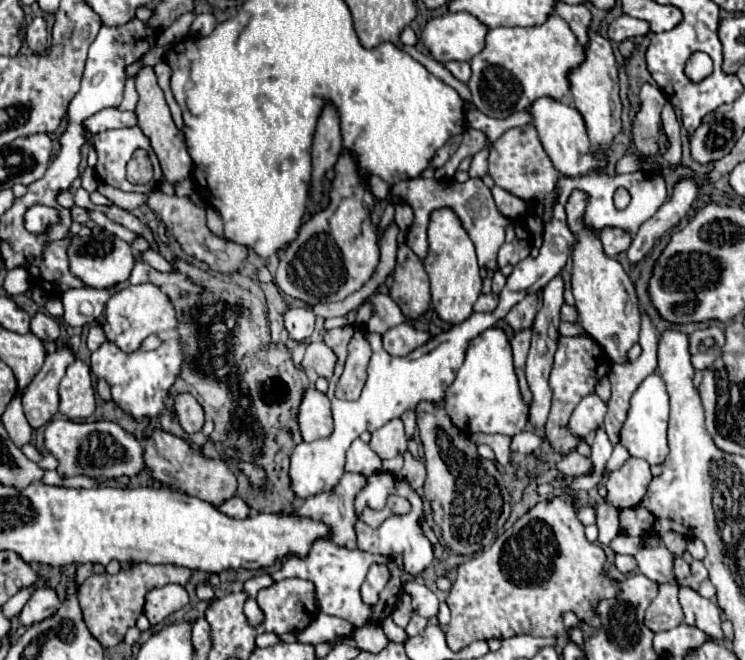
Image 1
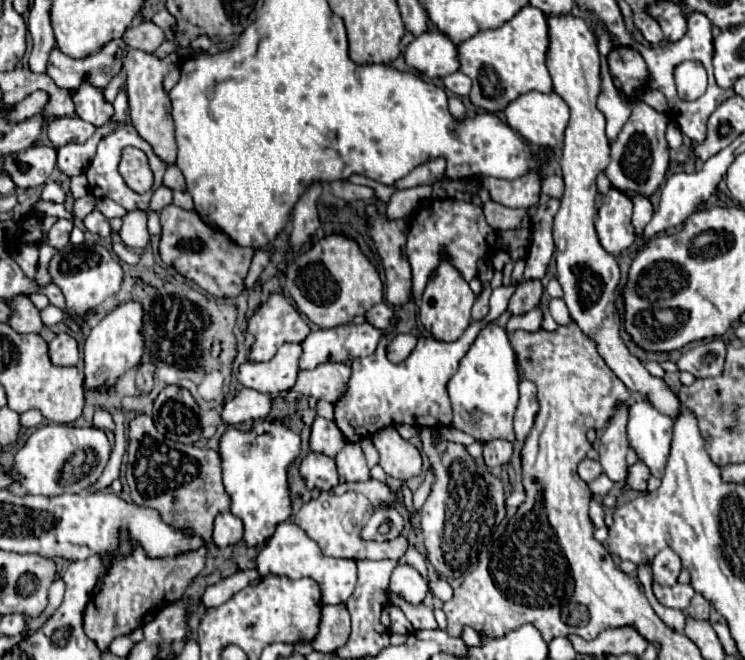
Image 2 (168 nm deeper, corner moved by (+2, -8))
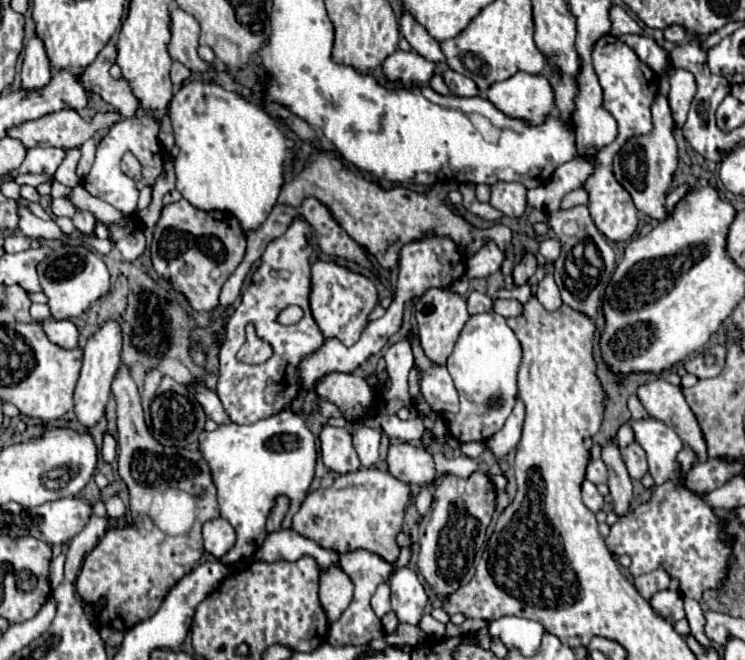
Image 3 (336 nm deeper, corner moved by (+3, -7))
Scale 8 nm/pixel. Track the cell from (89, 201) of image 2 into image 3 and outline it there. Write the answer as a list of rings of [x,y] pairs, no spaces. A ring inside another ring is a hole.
[[[58,198],[58,200],[52,200],[52,212],[54,212],[54,216],[68,216],[68,218],[72,218],[76,208],[68,200]]]

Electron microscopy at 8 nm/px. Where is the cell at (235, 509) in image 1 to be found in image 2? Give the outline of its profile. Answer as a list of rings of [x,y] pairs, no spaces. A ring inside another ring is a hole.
[[[231,511],[219,513],[215,519],[213,543],[217,547],[227,547],[227,545],[235,545],[241,537],[243,537],[243,521],[235,517]]]

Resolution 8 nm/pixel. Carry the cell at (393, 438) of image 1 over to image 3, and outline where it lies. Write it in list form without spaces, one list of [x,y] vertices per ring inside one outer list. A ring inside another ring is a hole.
[[[408,442],[390,444],[388,472],[406,484],[426,486],[436,478],[436,466],[432,454],[426,448],[416,448]]]

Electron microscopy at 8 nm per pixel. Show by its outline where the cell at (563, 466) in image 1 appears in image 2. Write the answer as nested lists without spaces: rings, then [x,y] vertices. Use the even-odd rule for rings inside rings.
[[[583,459],[581,463],[579,463],[579,477],[585,481],[585,483],[589,483],[589,481],[593,481],[599,473],[601,473],[603,469],[601,469],[601,465],[599,465],[599,461],[591,461],[591,459]]]

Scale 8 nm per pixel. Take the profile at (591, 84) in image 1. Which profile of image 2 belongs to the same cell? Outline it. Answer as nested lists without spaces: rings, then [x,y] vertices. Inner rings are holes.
[[[579,17],[549,19],[549,51],[547,69],[553,79],[553,91],[569,105],[571,119],[565,129],[565,143],[561,153],[561,169],[565,191],[561,197],[561,207],[555,215],[553,237],[555,237],[555,261],[557,261],[557,281],[563,287],[563,301],[569,307],[573,321],[581,331],[595,341],[599,355],[609,365],[609,369],[623,381],[631,393],[647,395],[647,399],[665,415],[677,417],[681,403],[677,395],[657,379],[647,373],[629,347],[621,339],[621,317],[617,313],[617,287],[621,279],[619,265],[613,255],[609,255],[595,233],[595,197],[597,197],[597,175],[609,165],[611,151],[609,139],[605,135],[605,115],[597,109],[597,99],[601,95],[601,59],[597,51],[597,37],[591,27]]]

